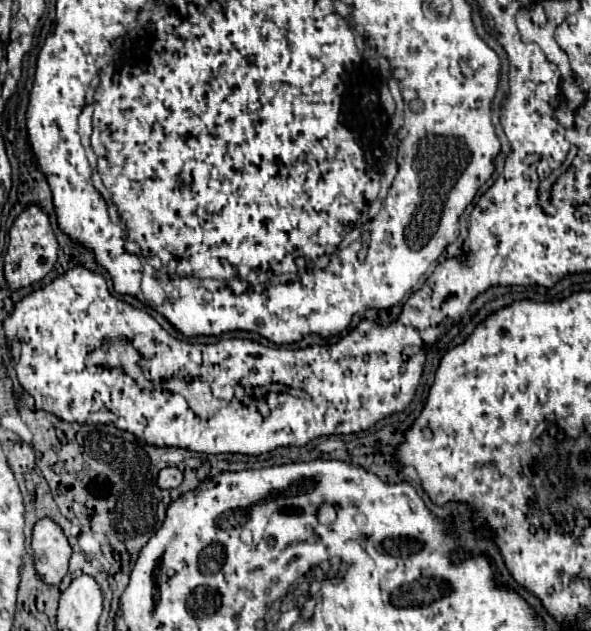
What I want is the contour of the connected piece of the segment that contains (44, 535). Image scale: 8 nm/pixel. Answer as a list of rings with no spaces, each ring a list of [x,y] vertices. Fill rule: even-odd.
[[[40,519],[34,525],[32,535],[34,565],[40,579],[48,585],[60,585],[68,573],[68,563],[72,557],[72,547],[58,523],[52,519]]]

